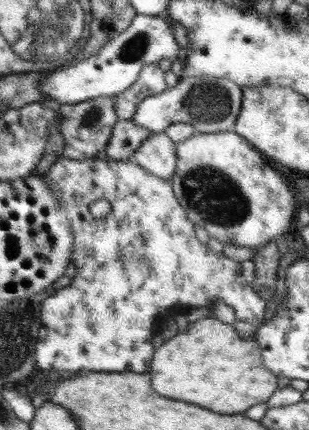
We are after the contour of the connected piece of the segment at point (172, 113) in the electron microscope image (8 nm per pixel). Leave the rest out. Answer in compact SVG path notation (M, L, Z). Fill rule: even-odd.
M201 75L182 78L175 88L169 88L161 94L143 100L136 106L131 122L149 129L151 133L164 132L177 122L191 124L194 133L226 132L235 126L241 105L242 90L229 78Z

